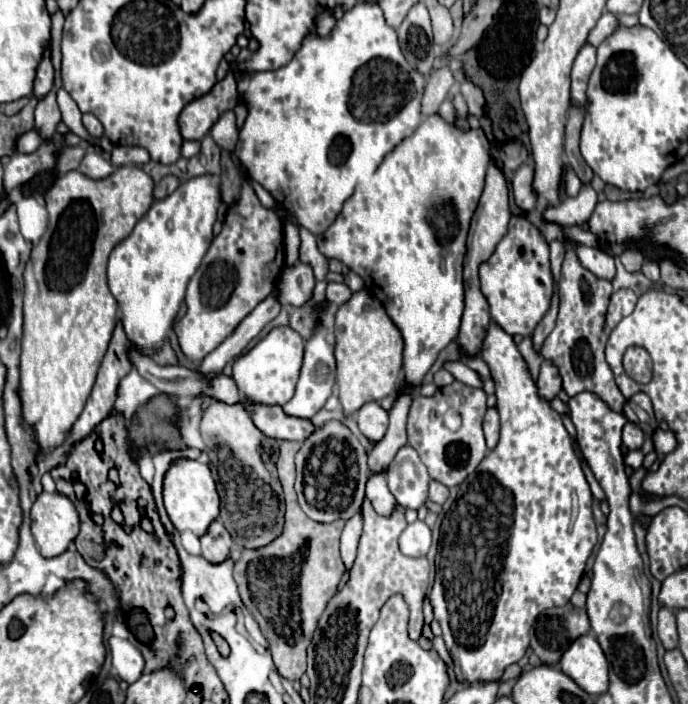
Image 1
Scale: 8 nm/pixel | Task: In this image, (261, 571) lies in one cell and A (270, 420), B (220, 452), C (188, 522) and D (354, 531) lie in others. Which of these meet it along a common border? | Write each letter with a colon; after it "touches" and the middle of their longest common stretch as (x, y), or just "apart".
A: touches (291, 440)
B: touches (284, 505)
C: apart
D: touches (339, 547)

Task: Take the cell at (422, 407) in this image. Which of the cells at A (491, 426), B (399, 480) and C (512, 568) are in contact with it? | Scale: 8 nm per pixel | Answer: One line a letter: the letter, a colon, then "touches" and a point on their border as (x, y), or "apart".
A: touches (483, 430)
B: touches (420, 459)
C: touches (476, 468)

